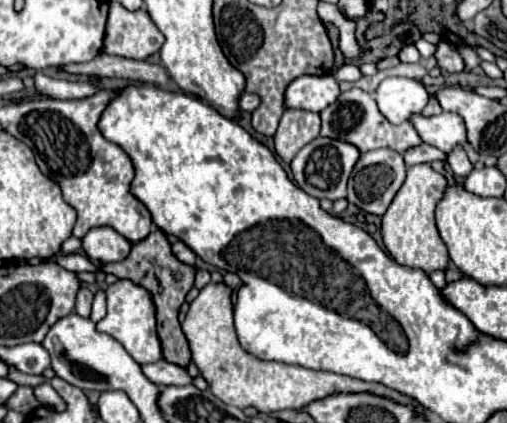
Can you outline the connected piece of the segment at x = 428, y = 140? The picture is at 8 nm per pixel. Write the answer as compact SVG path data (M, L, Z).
M441 112L439 116L433 118L423 118L417 114L411 118L411 122L425 144L443 150L445 154L449 154L455 146L467 148L467 130L459 114Z

